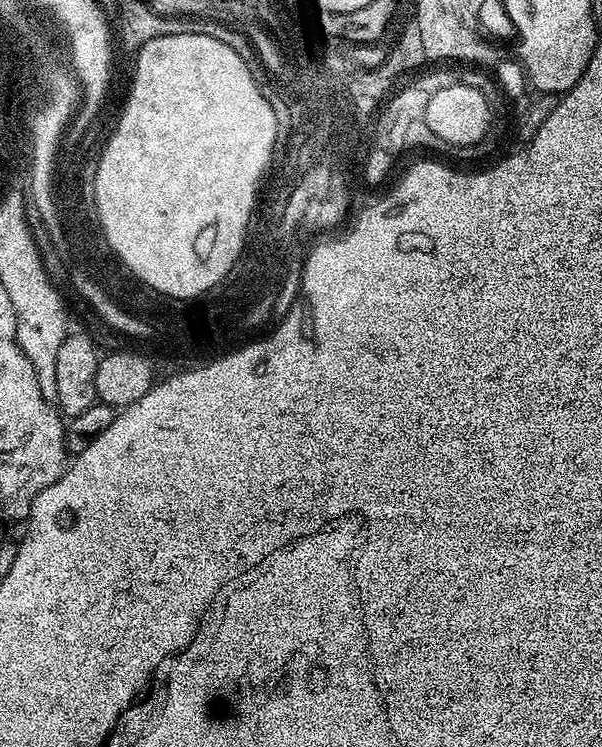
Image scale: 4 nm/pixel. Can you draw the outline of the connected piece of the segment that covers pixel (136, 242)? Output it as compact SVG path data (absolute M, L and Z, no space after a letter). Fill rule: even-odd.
M187 32L173 36L154 36L144 42L136 52L140 57L140 78L135 83L130 110L125 115L124 125L116 131L116 140L109 146L108 156L100 167L100 212L102 223L108 228L108 237L114 241L116 247L120 247L122 255L141 274L146 274L148 281L155 282L156 288L164 288L164 298L170 292L176 292L173 301L187 302L194 296L209 292L220 281L220 272L224 272L224 268L232 264L232 256L236 256L236 248L240 248L240 232L244 232L244 220L248 220L248 208L252 205L254 177L259 175L260 160L266 158L260 144L268 144L268 111L263 106L265 99L260 93L258 80L252 77L248 60L219 35Z

